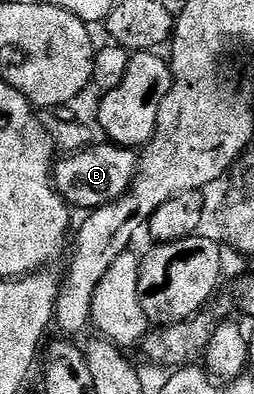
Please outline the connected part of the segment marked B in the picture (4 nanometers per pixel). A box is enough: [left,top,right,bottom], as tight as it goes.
[52,144,138,212]

